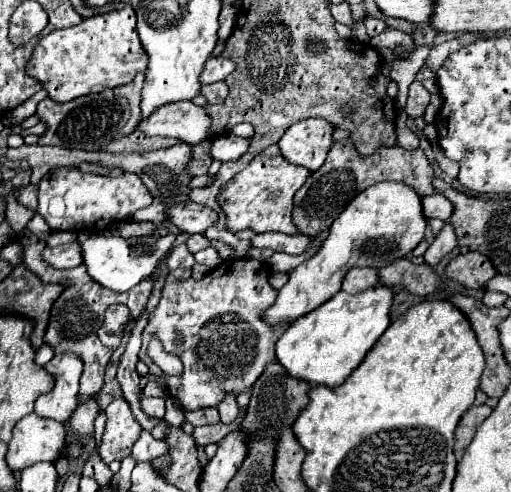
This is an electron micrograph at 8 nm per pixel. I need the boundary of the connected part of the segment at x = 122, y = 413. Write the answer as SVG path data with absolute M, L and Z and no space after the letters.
M124 397L114 399L108 407L106 407L106 431L102 435L100 441L100 457L104 457L104 461L122 461L124 457L130 455L132 445L138 441L142 427L140 423L134 419L132 409L128 405L128 401Z

